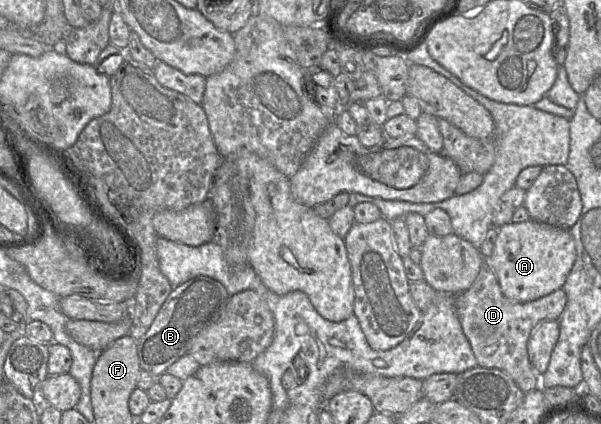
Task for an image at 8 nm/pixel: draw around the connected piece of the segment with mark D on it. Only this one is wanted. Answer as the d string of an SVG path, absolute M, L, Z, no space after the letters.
M485 263L472 286L460 294L439 294L424 280L410 282L409 291L422 312L441 295L455 295L452 297L453 304L478 366L506 372L524 393L536 389L541 375L536 373L529 361L527 343L538 325L561 317L567 303L567 296L562 288L533 301L515 302L504 296L493 269Z

